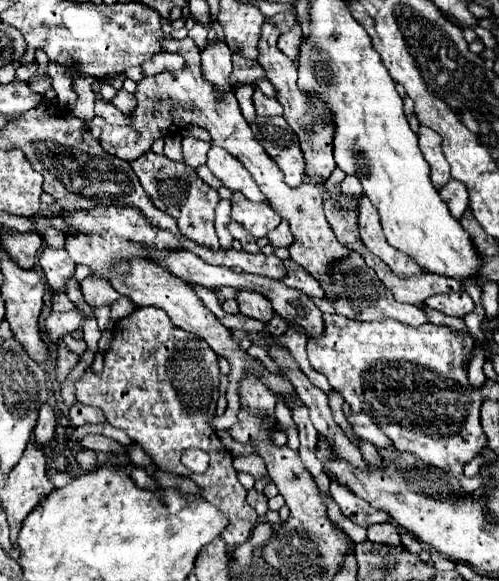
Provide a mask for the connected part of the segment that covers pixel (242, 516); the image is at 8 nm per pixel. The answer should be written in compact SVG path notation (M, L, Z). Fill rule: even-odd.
M146 306L116 322L114 340L104 354L100 378L96 374L84 374L76 382L76 398L82 404L102 408L108 422L122 428L162 472L174 472L196 480L202 488L202 496L226 514L228 526L222 538L230 548L236 548L252 536L258 514L246 502L246 488L236 478L232 454L222 446L210 424L220 396L218 376L218 356L204 340L176 328L160 308ZM186 448L202 448L210 454L206 472L196 474L182 464L180 458Z

